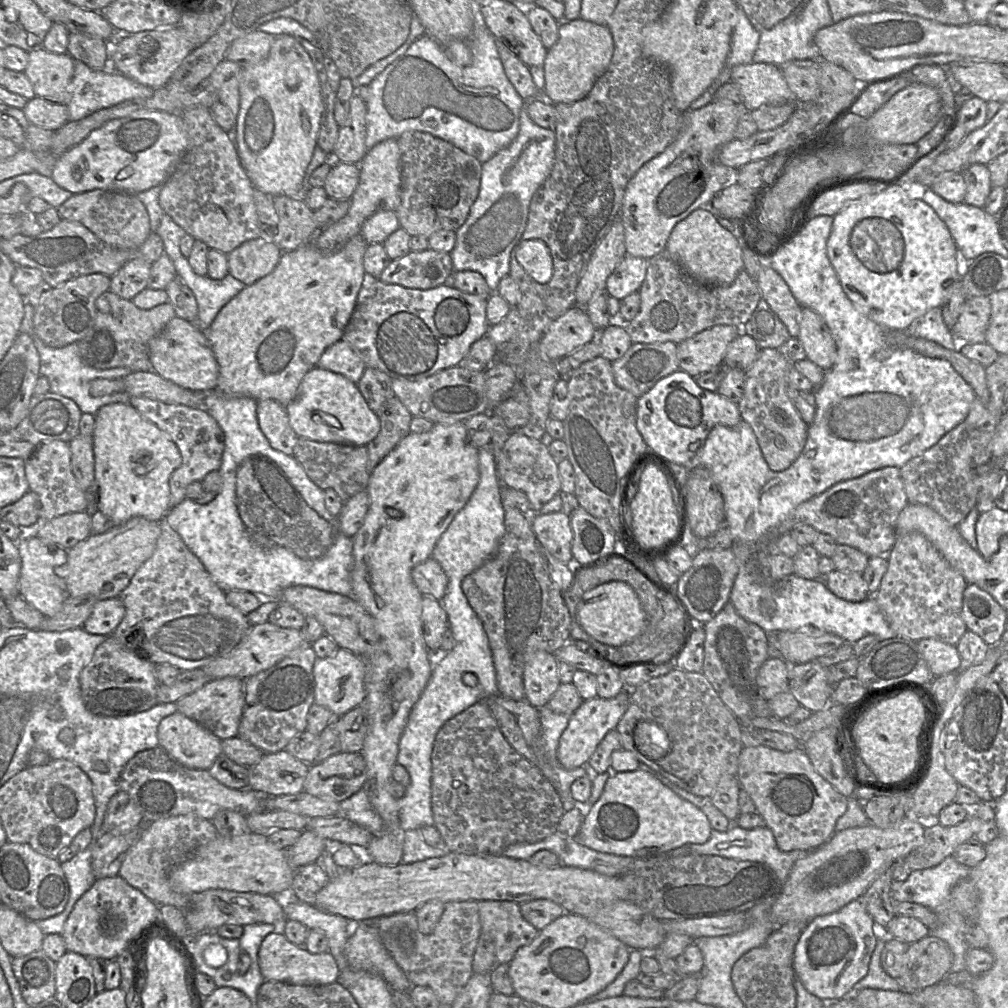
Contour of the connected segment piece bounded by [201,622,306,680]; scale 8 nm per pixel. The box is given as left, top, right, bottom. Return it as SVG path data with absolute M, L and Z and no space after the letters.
M269 622L251 626L238 646L224 657L201 668L210 680L236 677L246 680L267 670L301 646L306 645L301 630L281 628Z

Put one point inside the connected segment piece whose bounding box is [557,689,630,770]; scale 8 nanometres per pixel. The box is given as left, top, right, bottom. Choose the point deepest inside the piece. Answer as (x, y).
(588, 725)

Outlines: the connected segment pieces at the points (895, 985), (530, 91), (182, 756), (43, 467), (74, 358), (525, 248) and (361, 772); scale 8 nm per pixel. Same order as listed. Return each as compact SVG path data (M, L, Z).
M878 927L877 929L880 931L880 937L872 953L868 973L864 978L862 978L854 985L854 991L859 991L866 988L889 991L902 991L903 987L901 986L901 984L896 979L890 977L884 971L881 965L881 954L887 940L887 935Z
M496 38L496 46L504 71L519 96L525 100L548 102L547 96L534 84L529 67Z
M176 712L158 726L158 741L179 764L208 770L222 753L222 740L197 721Z
M54 440L43 443L24 461L29 490L35 492L41 502L42 522L68 513L90 511L89 492L82 491L72 473L71 452L67 442Z
M36 335L32 336L34 345L40 357L40 375L45 376L50 384L50 392L67 397L73 400L82 413L96 415L100 408L113 403L130 404L131 396L125 391L116 392L101 397L92 397L89 394L90 382L96 379L119 380L133 373L129 368L118 367L107 370L99 370L85 365L79 355L77 342L71 343L61 348L47 346Z
M539 239L521 240L514 248L514 255L526 273L535 281L538 283L550 281L553 263L544 241Z
M339 752L310 765L303 792L338 803L363 789L366 763L361 752Z

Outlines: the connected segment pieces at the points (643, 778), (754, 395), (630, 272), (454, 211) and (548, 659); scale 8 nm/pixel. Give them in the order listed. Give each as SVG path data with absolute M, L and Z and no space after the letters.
M642 770L612 773L599 800L584 808L583 823L576 837L578 842L617 856L653 856L688 843L704 844L713 830L699 807Z
M761 349L755 362L745 370L744 392L737 404L742 420L751 426L763 457L773 471L789 468L803 451L807 440L808 424L788 397L788 387L814 391L813 384L794 368L783 349Z
M626 255L606 281L606 292L618 300L639 291L647 272L648 259Z
M407 131L398 138L401 153L401 203L396 210L400 227L410 236L429 238L439 230L456 231L466 221L475 202L482 163L454 144L430 133Z
M537 651L525 666L523 682L525 700L537 709L545 707L561 685L556 655Z

